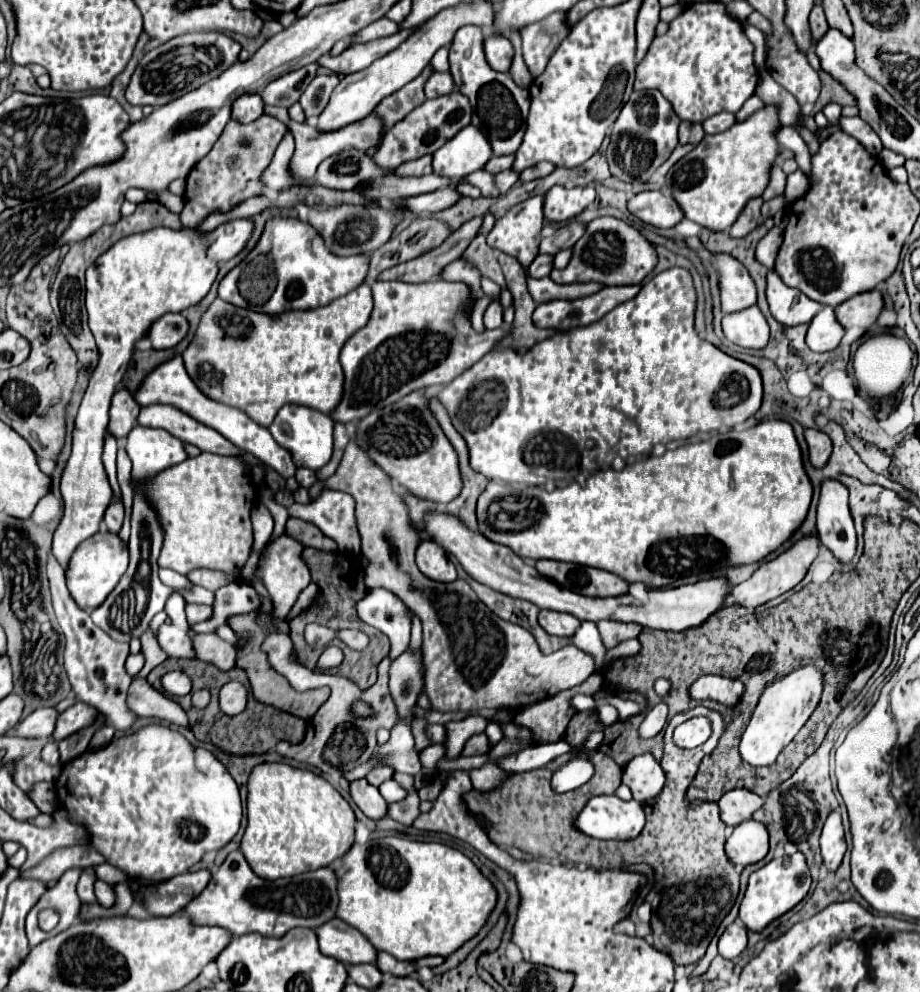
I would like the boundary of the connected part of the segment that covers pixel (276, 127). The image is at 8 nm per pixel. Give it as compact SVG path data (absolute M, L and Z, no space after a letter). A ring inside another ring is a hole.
M267 115L249 125L241 125L235 121L227 123L223 135L217 139L213 149L187 175L183 193L185 207L179 215L183 227L197 227L215 211L231 211L251 197L265 195L265 183L261 181L261 175L269 167L275 147L285 133L287 127L279 119ZM239 139L251 139L251 147L239 147Z

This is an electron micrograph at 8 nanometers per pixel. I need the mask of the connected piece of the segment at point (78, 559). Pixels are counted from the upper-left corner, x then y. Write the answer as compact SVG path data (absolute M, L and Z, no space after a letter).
M99 531L97 535L85 539L79 543L75 553L69 559L67 571L65 571L65 583L69 589L71 599L77 603L79 609L97 609L107 595L115 589L121 575L127 569L129 549L121 543L119 535L109 535L109 531Z

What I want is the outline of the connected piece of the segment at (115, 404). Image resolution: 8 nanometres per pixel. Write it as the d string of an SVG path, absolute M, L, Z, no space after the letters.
M121 389L113 395L111 399L111 409L109 409L109 425L107 433L113 435L115 439L123 439L129 435L129 431L137 423L139 415L139 405L135 403L133 395L127 389Z

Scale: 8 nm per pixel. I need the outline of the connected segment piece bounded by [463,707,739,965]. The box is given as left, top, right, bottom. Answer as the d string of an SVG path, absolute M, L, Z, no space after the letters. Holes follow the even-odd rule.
M693 707L685 713L675 715L667 723L665 753L661 759L667 781L663 791L651 801L651 813L647 815L647 823L641 835L631 841L607 843L591 839L571 827L571 819L591 797L601 793L609 795L617 789L617 773L621 773L621 767L611 757L599 751L591 753L591 761L595 765L593 779L581 785L577 791L569 791L563 795L551 791L551 775L565 761L571 759L571 755L561 755L541 769L505 777L503 783L491 791L469 791L463 795L463 801L469 813L483 817L483 829L487 831L489 839L501 849L517 847L539 857L557 859L565 865L583 863L595 869L615 869L635 863L649 863L655 869L655 887L649 893L649 901L653 907L653 947L667 953L677 965L693 965L705 955L707 945L717 933L717 927L727 917L739 895L739 875L725 857L723 849L725 823L719 817L717 803L691 805L685 801L689 781L695 777L701 759L717 747L723 729L723 717L707 707ZM693 715L707 715L713 727L711 737L695 749L679 749L673 743L673 729Z

